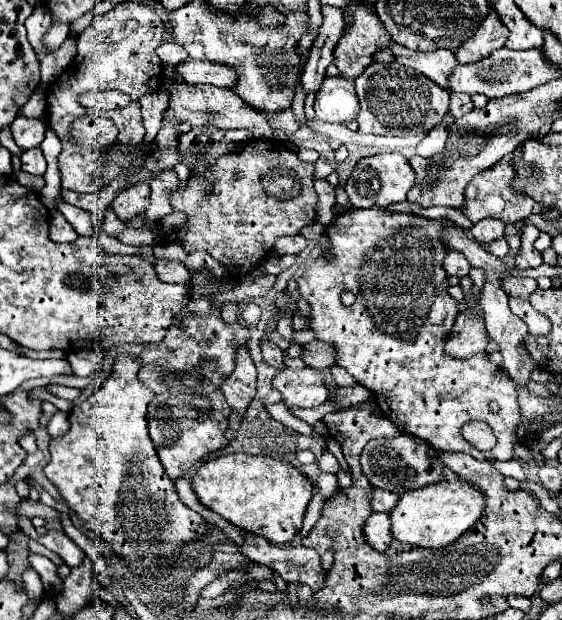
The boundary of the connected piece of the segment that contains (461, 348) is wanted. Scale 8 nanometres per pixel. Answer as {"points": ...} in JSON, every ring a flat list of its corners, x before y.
{"points":[[462,311,444,345,444,353,454,359,466,359,486,351,486,345,488,333,484,329,484,319,468,311]]}

